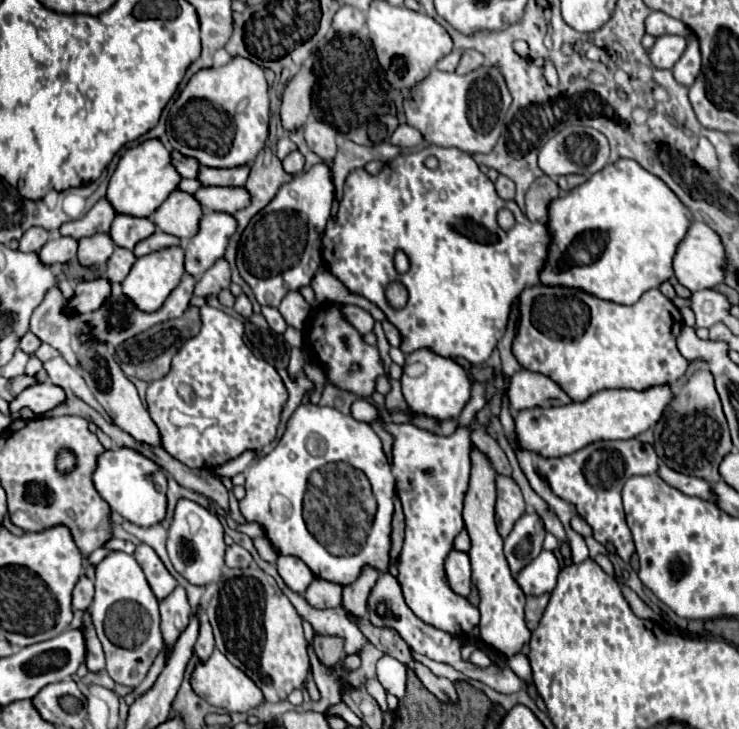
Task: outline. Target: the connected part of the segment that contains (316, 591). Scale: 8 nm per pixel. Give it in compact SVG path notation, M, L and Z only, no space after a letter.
M315 578L309 584L305 598L309 600L309 604L313 604L317 608L337 608L337 606L341 606L341 592L343 592L341 584L333 584L329 580Z

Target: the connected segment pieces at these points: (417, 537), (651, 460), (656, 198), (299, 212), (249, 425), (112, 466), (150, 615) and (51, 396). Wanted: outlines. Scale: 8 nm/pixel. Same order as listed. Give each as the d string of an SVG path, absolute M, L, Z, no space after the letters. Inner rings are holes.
M473 384L471 400L459 416L459 428L451 436L437 436L411 424L387 424L393 436L393 476L397 498L405 514L405 540L399 554L399 576L405 602L417 618L453 636L463 636L479 624L479 608L457 596L445 580L445 556L453 550L457 532L463 530L463 496L469 484L469 422L485 404L483 386Z
M611 440L611 442L593 442L573 454L563 458L543 458L537 456L535 468L549 488L563 500L575 506L577 514L593 528L597 542L611 542L623 562L629 562L635 552L631 532L625 522L625 512L621 506L621 488L623 484L637 474L655 474L659 458L651 444L631 440Z
M617 160L593 174L583 186L561 194L549 206L549 234L553 238L549 260L541 272L541 282L547 286L581 288L597 298L617 304L635 304L643 292L659 288L673 276L673 256L677 244L689 230L689 216L685 204L659 178L641 168L635 160Z
M319 162L305 174L283 184L277 196L249 222L241 234L239 256L249 274L253 274L243 278L253 288L261 306L277 308L287 292L311 284L321 264L321 236L331 218L333 198L333 170L327 162Z
M203 306L201 320L201 332L179 348L173 356L169 374L159 382L151 382L147 388L147 408L161 432L161 446L189 468L213 468L247 450L265 450L277 438L277 426L289 396L279 372L265 360L253 356L241 340L241 318ZM173 408L179 408L181 412ZM169 412L173 424L169 422ZM209 418L213 418L215 424ZM175 426L199 428L199 432L175 430Z
M117 448L105 450L97 456L97 468L93 472L93 486L99 496L111 506L111 510L119 512L123 518L137 526L153 526L165 518L167 510L167 476L165 470L143 456L133 448Z
M111 552L97 564L95 598L87 610L107 660L107 674L123 686L135 688L147 676L151 664L163 648L159 600L153 596L141 566L125 552Z
M37 384L31 388L25 388L21 394L15 396L15 400L9 404L11 408L11 418L19 418L19 410L23 406L31 408L35 414L45 414L47 410L53 410L61 404L65 404L67 400L67 392L61 386L55 384Z

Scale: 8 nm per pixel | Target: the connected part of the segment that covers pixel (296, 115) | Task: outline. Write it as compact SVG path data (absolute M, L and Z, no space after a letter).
M301 68L297 76L287 84L281 102L281 120L287 130L297 130L305 124L311 112L311 94L317 76L311 68Z

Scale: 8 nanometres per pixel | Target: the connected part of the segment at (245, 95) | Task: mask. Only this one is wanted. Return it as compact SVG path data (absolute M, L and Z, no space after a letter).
M239 56L221 68L207 68L195 72L169 110L169 128L167 128L169 144L175 150L183 152L185 156L197 158L201 166L233 168L233 166L243 166L247 162L253 162L257 152L263 148L267 140L267 124L269 124L267 88L269 86L263 68Z

